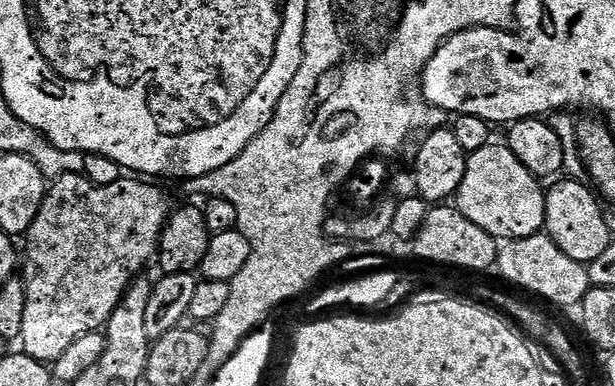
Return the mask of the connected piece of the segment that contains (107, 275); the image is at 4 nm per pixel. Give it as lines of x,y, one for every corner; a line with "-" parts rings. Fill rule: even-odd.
67,173
63,177
54,178
50,182
45,199
41,203
41,211
37,211
37,219
33,219
33,223
27,228
25,240
27,240
27,266
24,267
23,273
21,269
21,280
25,287
25,323
21,323
21,342
22,352
28,353
33,359
44,363
54,363
62,353
65,347
69,347
69,343
73,339
77,339
86,333
93,333
102,330
107,324
107,320
113,315
113,311
119,305
119,301
127,288
131,286
132,281
144,272
143,268
147,264
152,264
153,258
156,256
159,248
159,236
165,227
167,218
173,212
173,205
167,202
167,197
158,189
158,184
152,183
147,179
131,179
135,181
127,181
120,179
117,183
109,183
108,185
95,185
86,177
77,173

